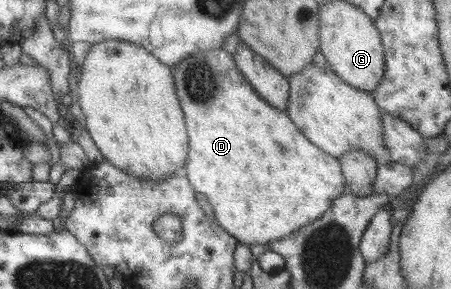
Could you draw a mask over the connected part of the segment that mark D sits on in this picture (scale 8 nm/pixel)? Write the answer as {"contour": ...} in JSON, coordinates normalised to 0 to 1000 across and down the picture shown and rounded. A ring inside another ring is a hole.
{"contour":[[[492,166],[468,176],[437,176],[406,201],[401,218],[392,218],[388,239],[384,239],[384,273],[388,273],[388,315],[404,377],[419,488],[419,526],[415,526],[415,554],[410,554],[404,602],[410,602],[428,664],[435,661],[455,675],[470,716],[477,765],[486,775],[486,785],[517,817],[525,841],[548,851],[583,844],[641,813],[645,803],[654,803],[659,789],[672,785],[676,775],[685,775],[707,754],[721,727],[729,723],[738,689],[765,668],[763,612],[756,599],[749,550],[712,522],[712,516],[685,491],[645,412],[641,412],[634,381],[614,381],[614,374],[601,370],[588,346],[579,343],[579,332],[570,329],[557,291],[528,246],[514,190],[503,183],[503,176],[497,176]]]}

